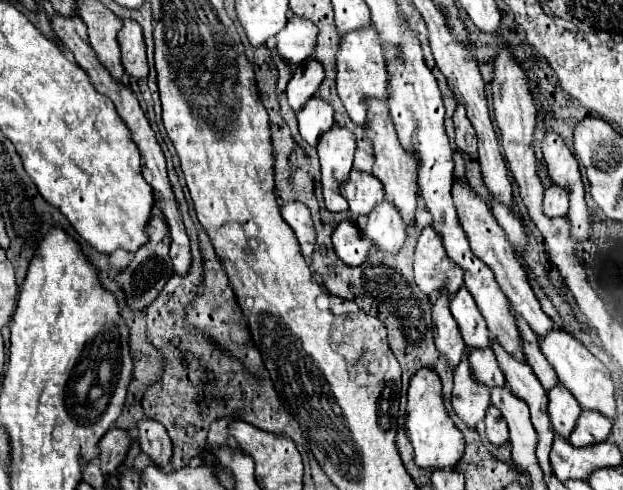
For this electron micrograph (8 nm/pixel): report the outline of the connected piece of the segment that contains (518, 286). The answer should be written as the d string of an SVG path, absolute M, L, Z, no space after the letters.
M455 178L455 184L453 184L453 192L451 192L451 194L453 194L453 200L455 200L455 208L457 208L457 214L459 214L459 222L461 222L463 230L465 230L465 234L467 234L467 240L469 240L471 250L475 252L475 256L479 256L479 258L493 270L493 274L495 274L495 278L497 278L497 284L499 284L499 288L503 290L503 294L511 300L513 310L515 310L517 314L521 314L521 316L527 320L527 324L531 324L531 330L533 330L537 336L547 336L547 332L551 332L551 328L555 328L555 326L553 326L551 318L541 310L539 300L537 300L535 292L533 292L531 286L529 286L527 272L525 272L525 270L521 268L521 264L515 260L513 246L509 244L505 232L501 230L501 226L497 224L497 220L495 220L493 214L489 212L485 200L481 200L481 198L473 192L473 188L471 188L467 182L459 180L459 178Z

